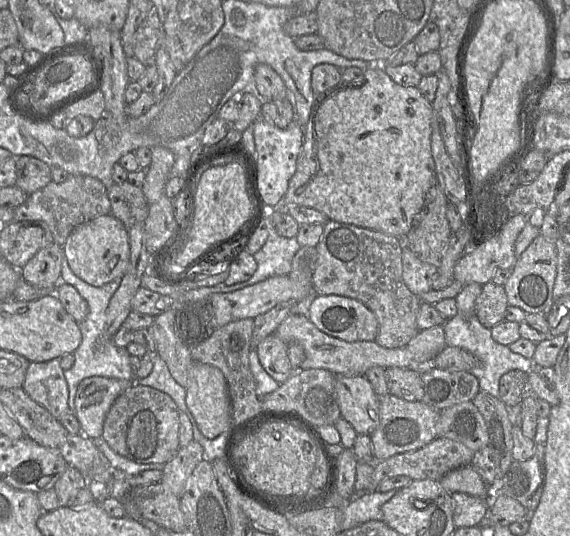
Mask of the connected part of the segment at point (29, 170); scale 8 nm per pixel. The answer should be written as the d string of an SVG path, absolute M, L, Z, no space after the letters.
M29 155L16 156L16 185L28 195L51 181L51 167Z

